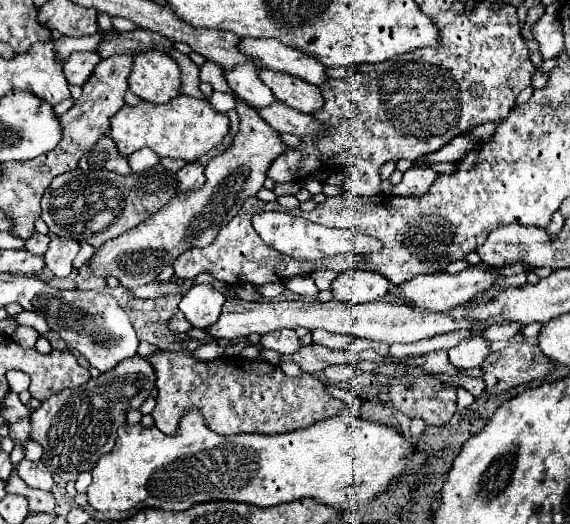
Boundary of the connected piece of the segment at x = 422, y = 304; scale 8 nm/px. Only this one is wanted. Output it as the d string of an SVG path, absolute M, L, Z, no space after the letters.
M468 267L462 273L450 275L450 273L430 273L430 275L418 275L402 285L398 285L394 291L386 293L386 301L398 301L402 305L408 305L412 309L424 309L430 313L440 313L440 311L450 311L466 301L470 301L476 293L486 291L492 287L492 283L496 281L496 277L490 271L484 271L480 267Z

